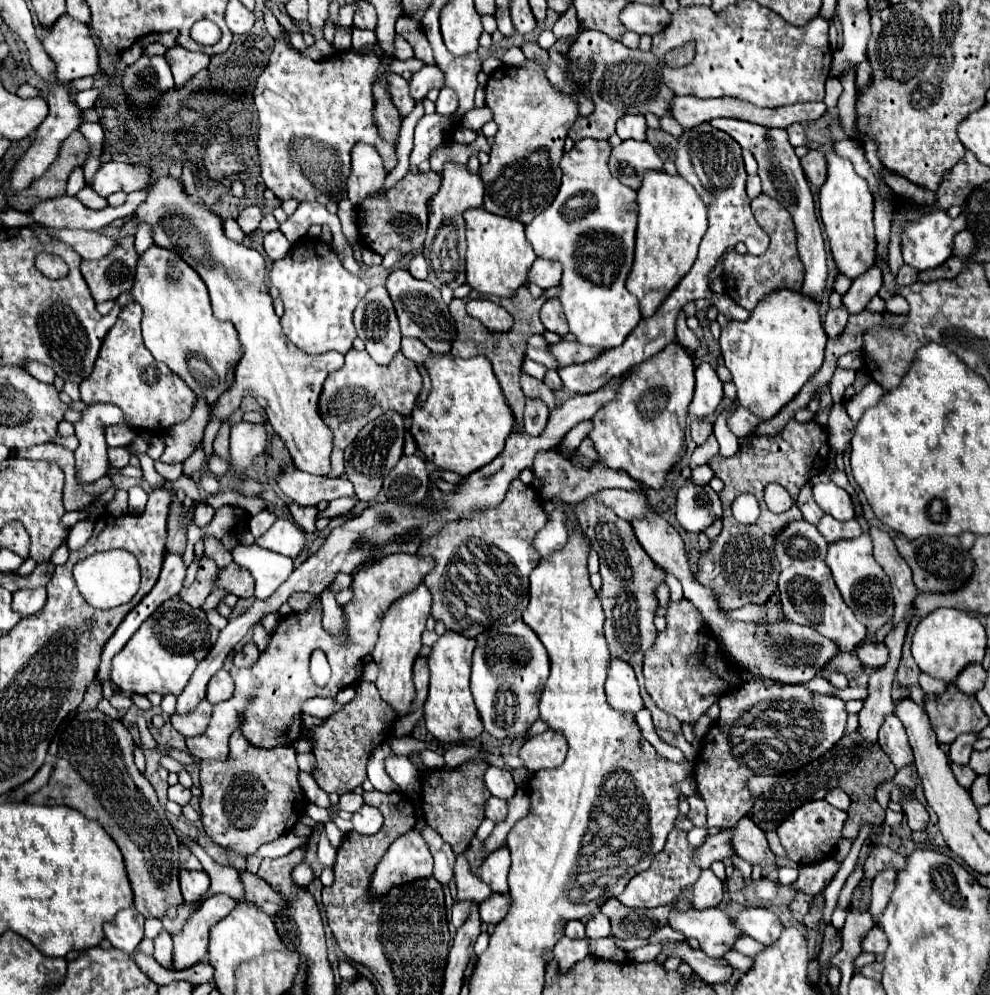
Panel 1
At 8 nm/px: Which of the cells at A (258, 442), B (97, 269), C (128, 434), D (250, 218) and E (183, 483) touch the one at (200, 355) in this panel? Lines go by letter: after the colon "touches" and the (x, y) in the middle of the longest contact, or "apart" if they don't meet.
A: apart
B: touches (135, 272)
C: apart
D: apart
E: apart

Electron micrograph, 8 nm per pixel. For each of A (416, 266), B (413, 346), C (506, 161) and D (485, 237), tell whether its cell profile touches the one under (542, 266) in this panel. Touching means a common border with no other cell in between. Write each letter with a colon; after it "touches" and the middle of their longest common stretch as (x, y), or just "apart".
A: apart
B: apart
C: apart
D: touches (529, 269)

